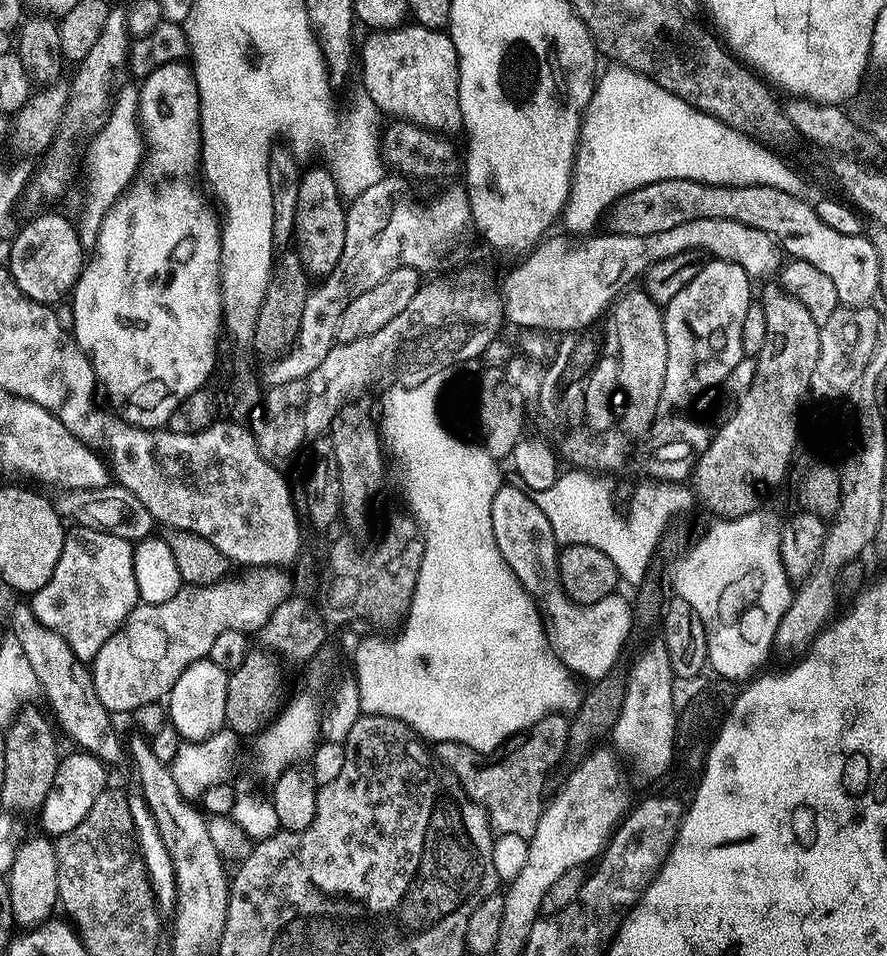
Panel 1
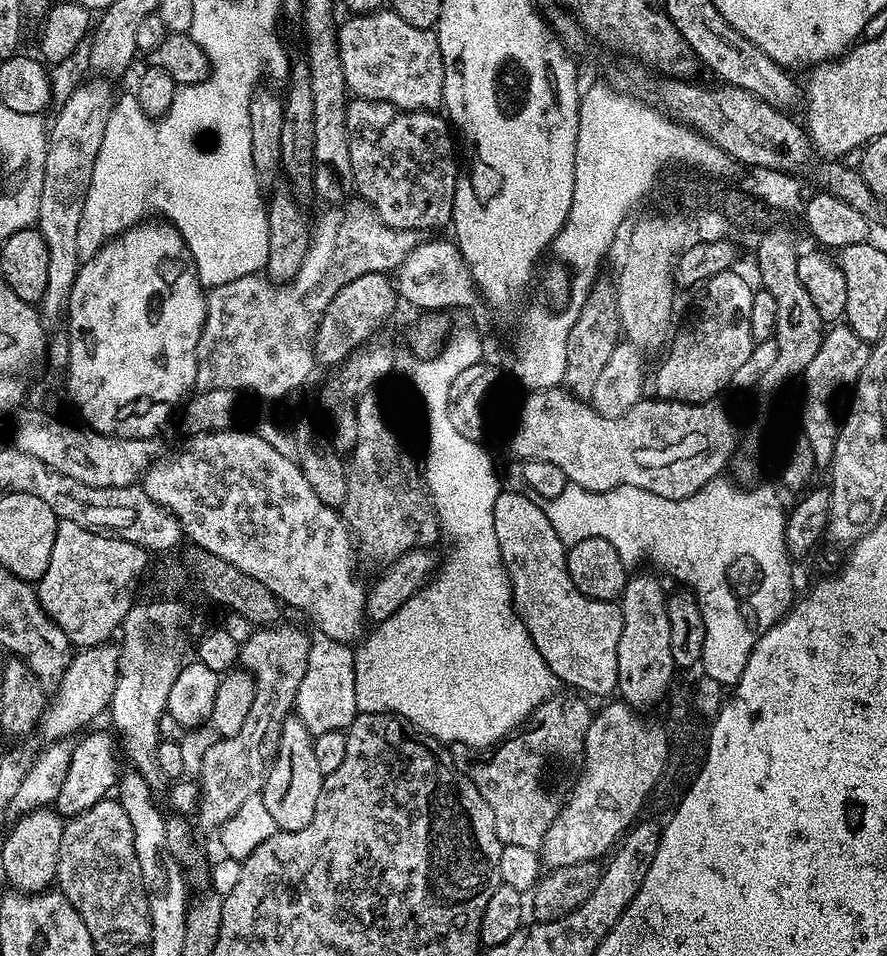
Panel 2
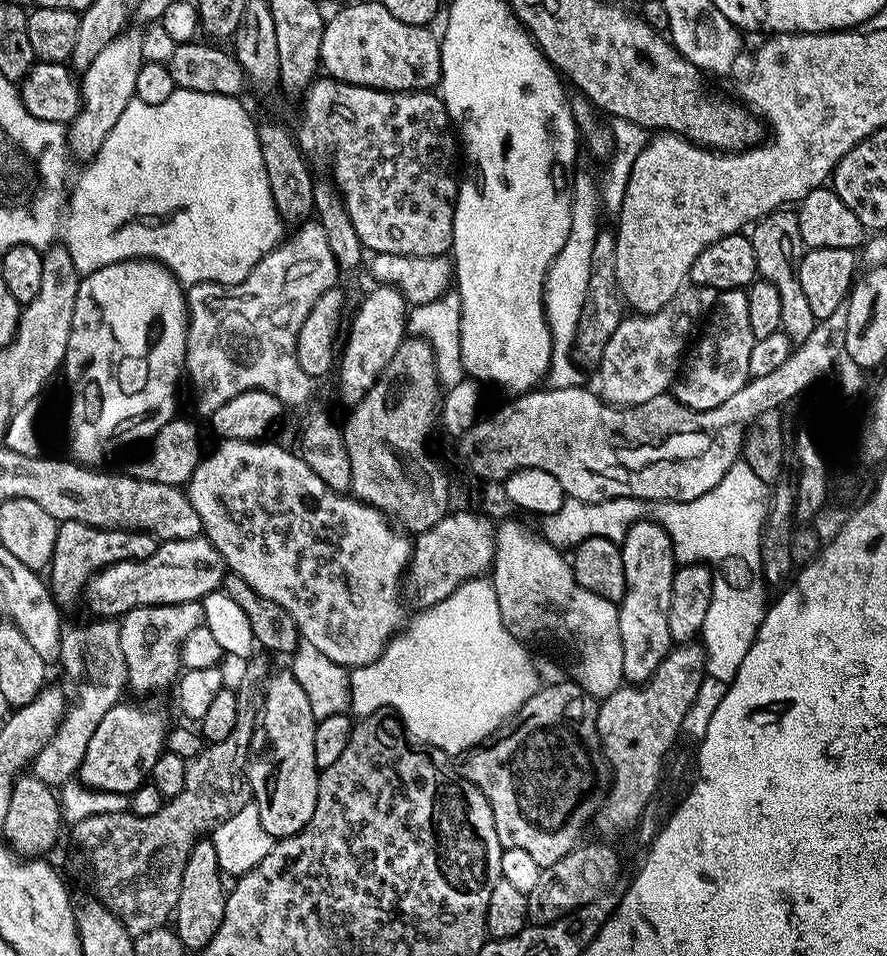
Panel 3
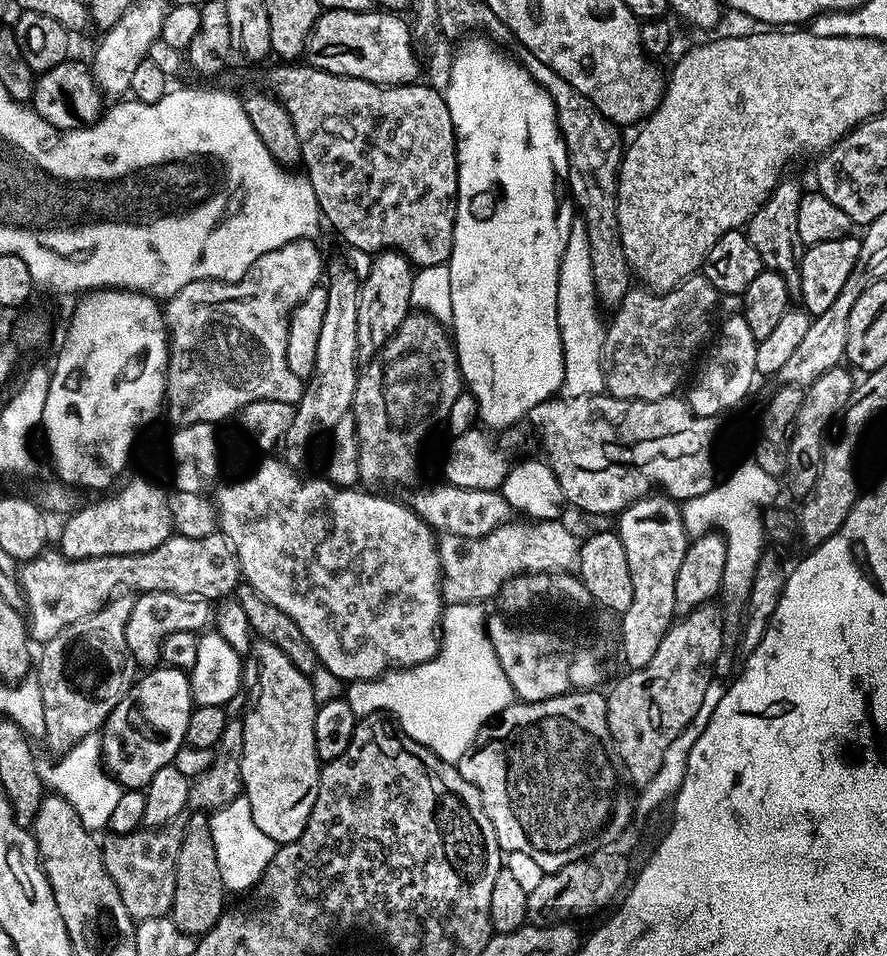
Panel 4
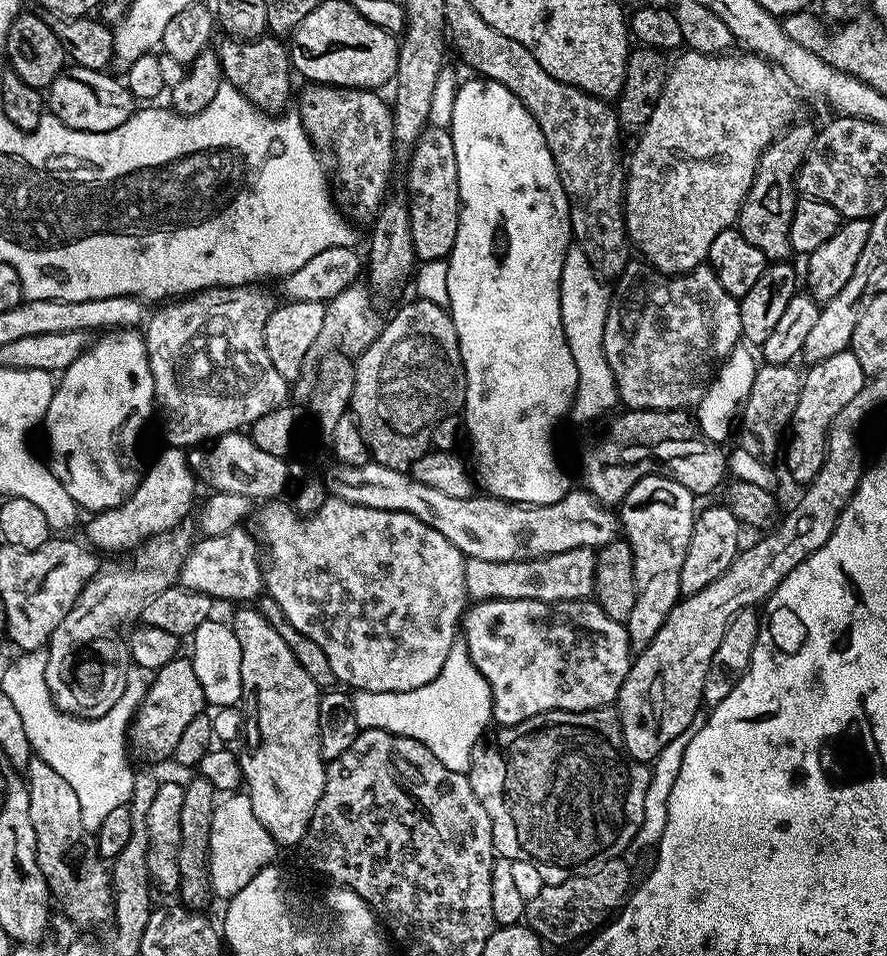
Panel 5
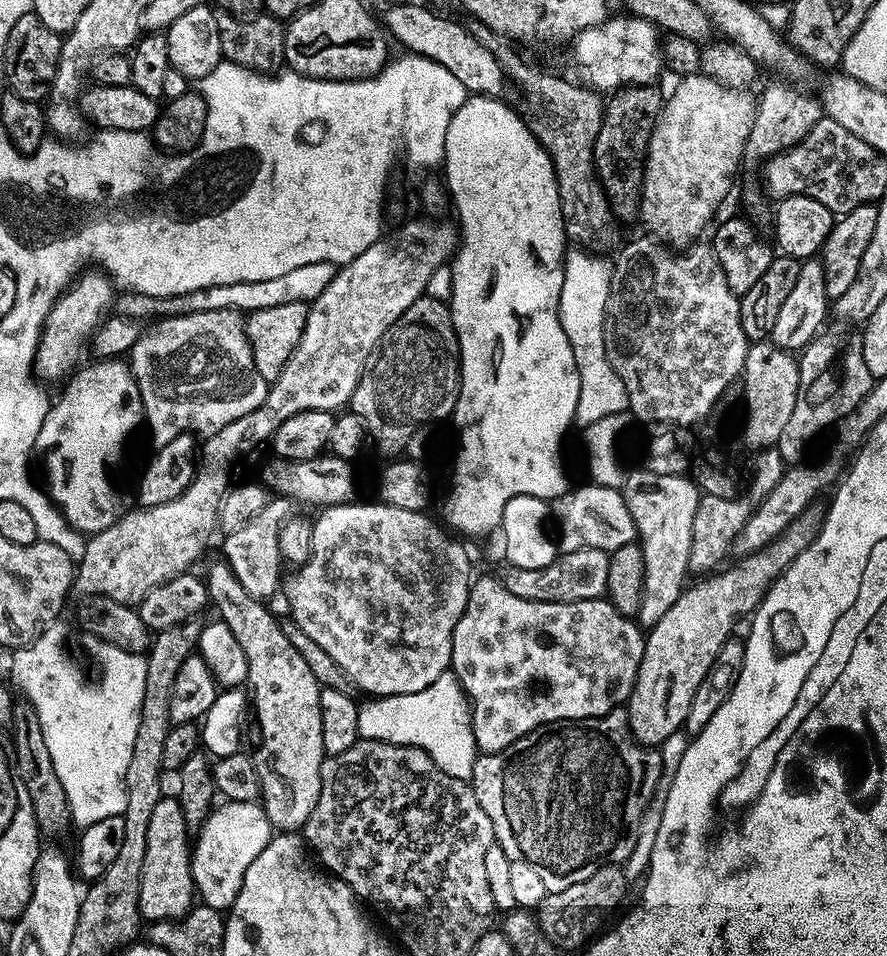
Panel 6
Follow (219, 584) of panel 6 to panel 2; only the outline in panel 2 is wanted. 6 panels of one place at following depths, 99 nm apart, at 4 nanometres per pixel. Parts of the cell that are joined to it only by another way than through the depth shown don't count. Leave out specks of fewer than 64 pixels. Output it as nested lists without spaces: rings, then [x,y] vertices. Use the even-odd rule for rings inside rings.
[[[296,714],[289,715],[279,728],[280,745],[276,748],[276,757],[271,757],[262,795],[266,811],[270,818],[274,818],[277,829],[281,832],[297,832],[302,830],[302,826],[310,826],[310,818],[314,818],[314,806],[318,806],[318,794],[322,790],[324,776],[314,759],[314,737],[299,717]]]

